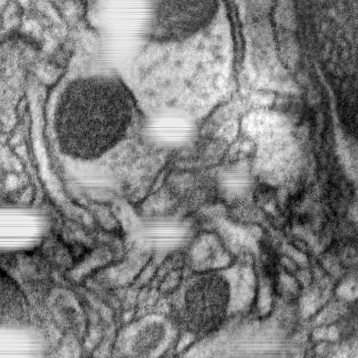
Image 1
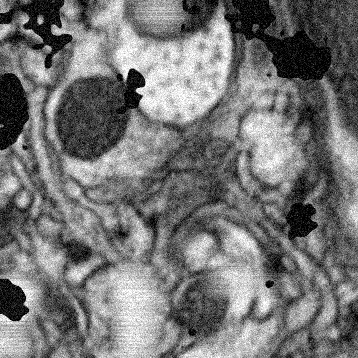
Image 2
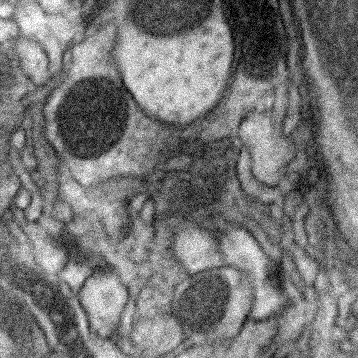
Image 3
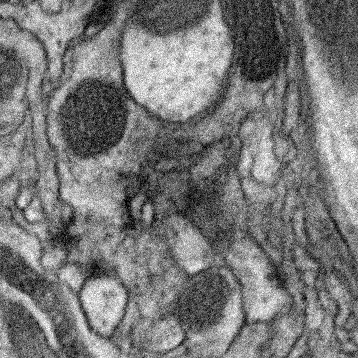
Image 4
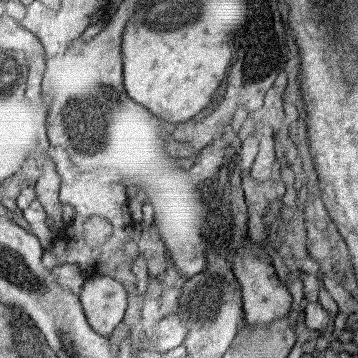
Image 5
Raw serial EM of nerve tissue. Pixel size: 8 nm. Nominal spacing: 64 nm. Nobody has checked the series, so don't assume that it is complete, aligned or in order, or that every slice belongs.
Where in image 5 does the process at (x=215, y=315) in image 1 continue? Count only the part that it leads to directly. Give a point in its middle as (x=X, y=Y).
(x=209, y=306)

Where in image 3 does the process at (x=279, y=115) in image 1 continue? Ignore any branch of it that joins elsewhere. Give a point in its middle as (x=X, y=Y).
(x=259, y=134)

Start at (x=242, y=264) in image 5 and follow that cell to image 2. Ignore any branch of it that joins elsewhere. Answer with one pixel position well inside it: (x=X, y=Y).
(x=240, y=245)

